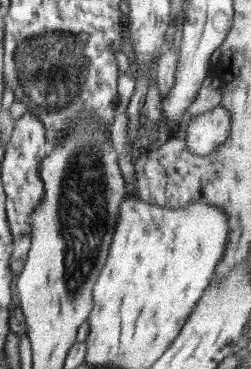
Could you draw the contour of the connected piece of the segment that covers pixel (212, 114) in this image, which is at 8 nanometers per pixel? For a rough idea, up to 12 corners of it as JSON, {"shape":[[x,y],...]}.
{"shape":[[218,105],[191,118],[186,146],[208,156],[228,138],[231,114]]}

